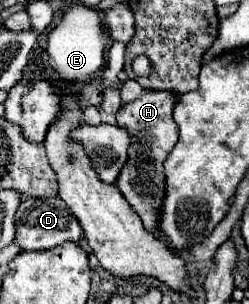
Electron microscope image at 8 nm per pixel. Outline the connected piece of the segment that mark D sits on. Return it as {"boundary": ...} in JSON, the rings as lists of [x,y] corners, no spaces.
{"boundary":[[[22,197],[22,205],[18,209],[18,231],[16,243],[24,251],[36,249],[52,249],[66,241],[78,243],[82,239],[82,227],[74,213],[60,197]]]}

